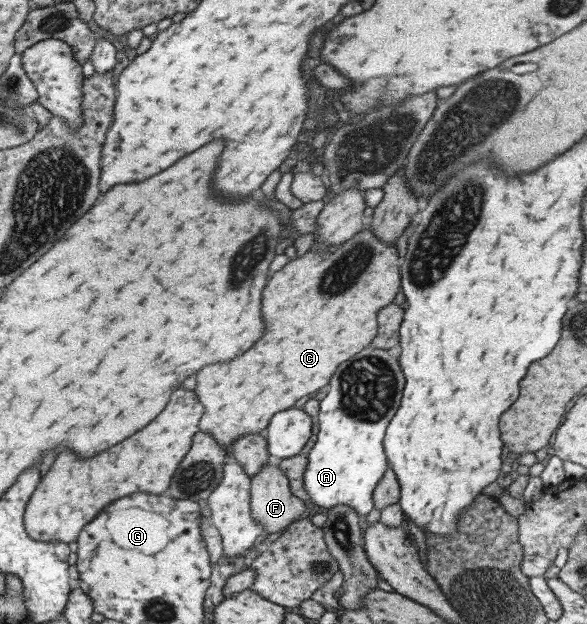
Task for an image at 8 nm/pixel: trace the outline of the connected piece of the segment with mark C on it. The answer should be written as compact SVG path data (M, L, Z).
M367 227L323 254L309 249L274 272L263 290L263 320L267 322L263 338L235 360L205 366L197 374L197 396L205 406L201 431L214 436L227 453L230 454L236 438L249 433L262 434L274 414L295 407L299 398L329 384L337 364L350 360L373 342L378 333L377 312L393 303L399 292L401 264L397 247L382 243Z

